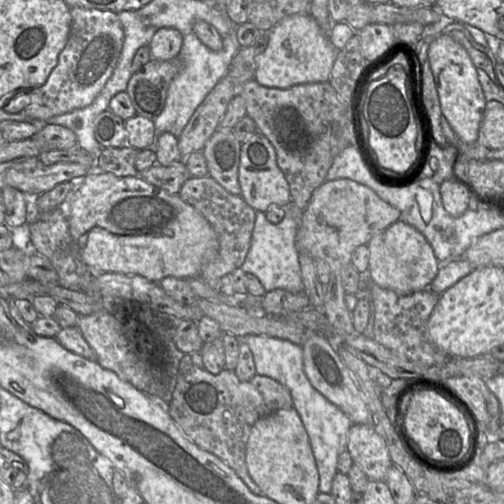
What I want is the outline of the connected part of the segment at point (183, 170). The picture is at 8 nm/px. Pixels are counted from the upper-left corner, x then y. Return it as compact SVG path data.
M181 159L168 166L152 165L138 172L138 177L169 194L178 194L184 182L191 176Z

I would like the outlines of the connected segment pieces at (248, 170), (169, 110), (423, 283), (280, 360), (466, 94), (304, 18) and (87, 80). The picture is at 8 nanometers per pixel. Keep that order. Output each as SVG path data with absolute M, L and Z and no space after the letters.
M259 131L241 143L238 181L240 196L256 212L266 212L272 206L286 207L291 203L289 184L277 165L275 149Z
M231 30L223 38L223 47L220 51L208 49L193 32L183 36L182 47L178 54L181 60L181 70L169 84L163 110L153 120L155 140L160 134L165 132L169 132L177 138L180 136L196 108L225 76L232 58L239 49L236 30Z
M401 220L374 235L367 246L369 249L368 277L378 286L399 295L429 288L440 267L440 262L426 238L414 227Z
M246 335L239 339L240 342L245 342L252 352L256 374L270 377L289 390L293 408L301 418L315 458L319 474L319 492L329 494L333 478L337 473L338 456L346 450L352 421L312 386L304 371L301 345L265 335Z
M447 34L435 38L428 47L427 57L439 98L441 114L457 137L465 143L478 139L486 100L477 77L477 68L461 44Z
M310 14L286 17L268 32L265 50L256 57L254 80L268 88L287 89L306 83L328 82L337 50Z
M70 7L71 26L57 65L47 80L30 90L30 102L22 110L30 119L45 121L91 104L112 75L120 57L124 31L117 13Z

